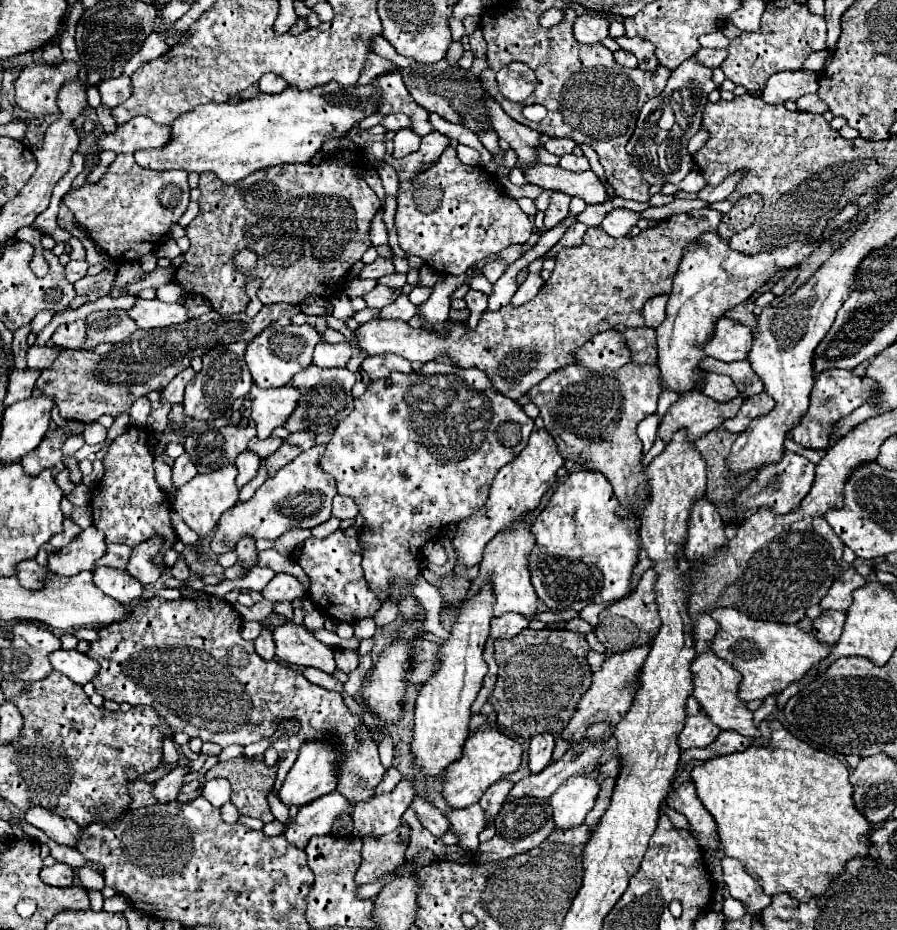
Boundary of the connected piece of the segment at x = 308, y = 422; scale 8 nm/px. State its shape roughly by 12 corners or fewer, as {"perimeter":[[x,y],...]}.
{"perimeter":[[348,369],[300,371],[284,423],[290,433],[332,433],[354,407]]}

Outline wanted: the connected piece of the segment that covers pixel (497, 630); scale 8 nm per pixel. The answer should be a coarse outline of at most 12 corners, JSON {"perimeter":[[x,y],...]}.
{"perimeter":[[516,613],[492,619],[490,637],[510,639],[528,627]]}

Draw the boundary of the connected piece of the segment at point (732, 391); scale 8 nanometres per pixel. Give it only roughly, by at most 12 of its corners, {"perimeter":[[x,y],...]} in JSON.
{"perimeter":[[702,371],[702,391],[716,401],[736,397],[730,377]]}

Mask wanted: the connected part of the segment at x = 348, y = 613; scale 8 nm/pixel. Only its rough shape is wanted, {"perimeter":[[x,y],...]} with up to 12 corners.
{"perimeter":[[310,537],[296,553],[322,615],[372,617],[384,593],[368,589],[356,537]]}

